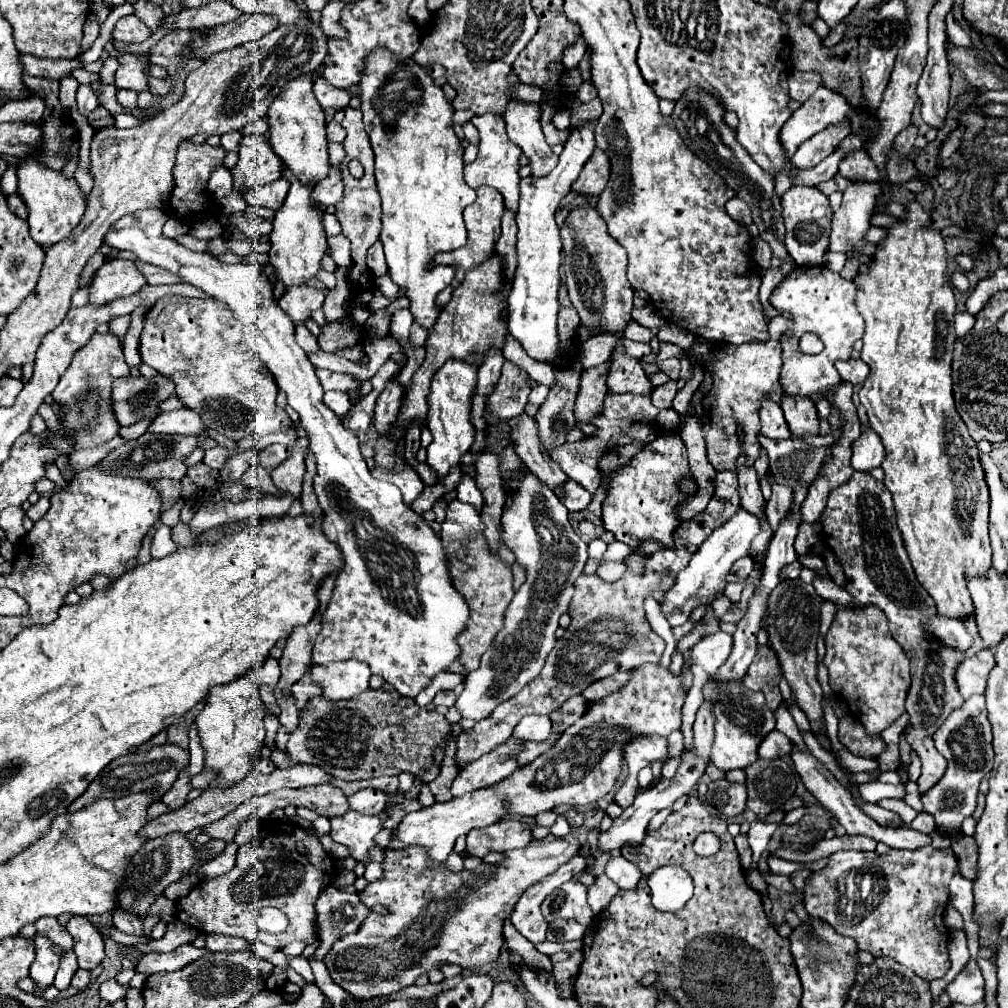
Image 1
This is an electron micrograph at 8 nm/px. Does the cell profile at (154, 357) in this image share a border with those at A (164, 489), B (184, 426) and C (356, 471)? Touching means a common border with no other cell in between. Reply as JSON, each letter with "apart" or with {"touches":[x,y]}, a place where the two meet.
{"A":"apart","B":{"touches":[196,412]},"C":{"touches":[246,339]}}

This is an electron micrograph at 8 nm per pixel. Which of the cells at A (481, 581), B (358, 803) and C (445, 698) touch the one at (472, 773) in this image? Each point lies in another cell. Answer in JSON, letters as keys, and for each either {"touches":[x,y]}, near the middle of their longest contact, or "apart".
{"A":"apart","B":"apart","C":"apart"}

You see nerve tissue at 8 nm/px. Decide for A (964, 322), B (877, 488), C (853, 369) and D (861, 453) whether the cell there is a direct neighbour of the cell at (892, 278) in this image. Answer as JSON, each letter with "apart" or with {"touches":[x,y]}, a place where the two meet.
{"A":{"touches":[954,325]},"B":{"touches":[906,550]},"C":{"touches":[868,368]},"D":{"touches":[882,443]}}

